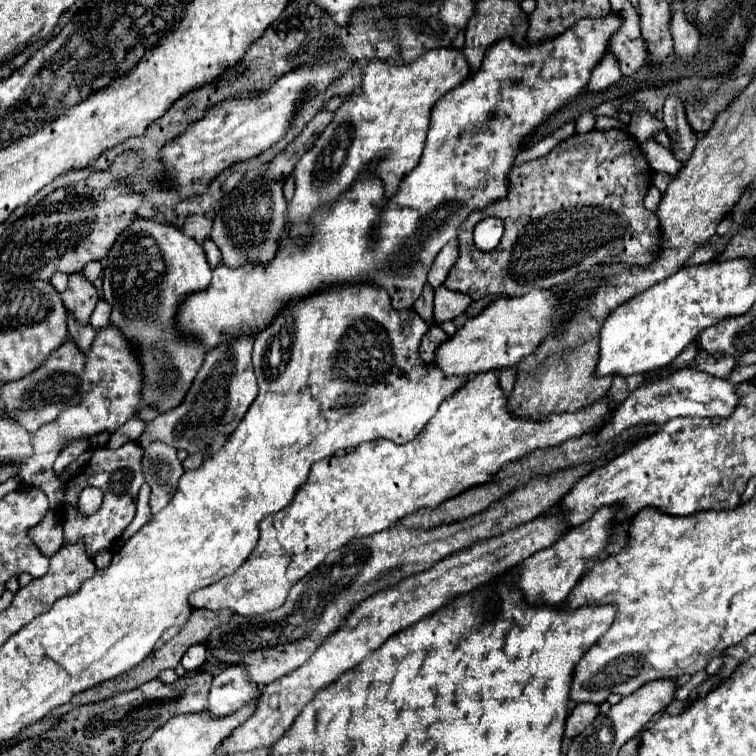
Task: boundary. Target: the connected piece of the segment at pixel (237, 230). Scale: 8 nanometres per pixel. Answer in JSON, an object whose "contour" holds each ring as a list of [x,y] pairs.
{"contour":[[[259,177],[253,183],[241,183],[229,191],[221,207],[215,211],[211,239],[223,253],[223,263],[229,267],[241,267],[245,261],[267,263],[275,257],[277,239],[287,225],[287,201],[283,195],[283,181]]]}

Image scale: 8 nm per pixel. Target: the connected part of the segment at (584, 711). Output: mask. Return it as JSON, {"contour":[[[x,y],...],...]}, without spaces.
{"contour":[[[577,703],[575,709],[571,711],[569,719],[567,719],[567,729],[565,735],[569,739],[577,737],[585,727],[589,727],[593,723],[593,719],[599,715],[599,707],[595,703]]]}

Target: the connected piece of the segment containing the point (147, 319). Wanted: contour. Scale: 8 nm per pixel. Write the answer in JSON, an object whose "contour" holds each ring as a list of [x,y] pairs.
{"contour":[[[135,219],[129,229],[121,231],[105,263],[103,297],[113,307],[111,325],[121,329],[139,349],[145,375],[143,403],[159,411],[169,411],[183,401],[205,357],[199,343],[183,341],[177,335],[173,321],[179,301],[211,283],[211,267],[205,251],[175,225]]]}

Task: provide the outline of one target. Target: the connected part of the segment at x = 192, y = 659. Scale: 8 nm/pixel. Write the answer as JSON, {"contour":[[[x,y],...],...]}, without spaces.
{"contour":[[[193,645],[187,649],[187,653],[183,655],[181,659],[181,665],[187,669],[187,671],[195,671],[199,667],[203,667],[205,663],[205,645]]]}

